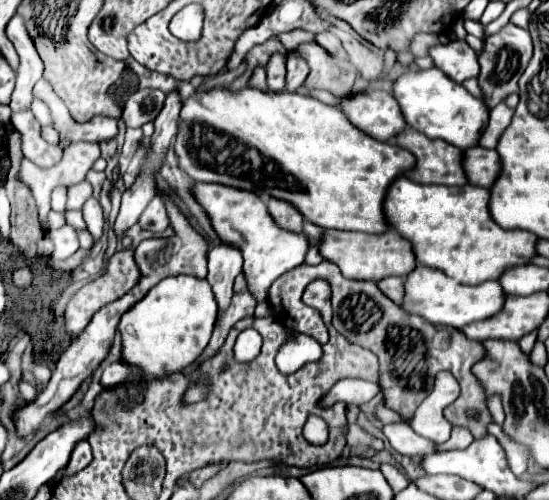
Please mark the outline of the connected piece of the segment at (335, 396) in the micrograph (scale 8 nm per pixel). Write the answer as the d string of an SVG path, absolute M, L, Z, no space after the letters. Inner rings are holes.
M344 378L344 380L338 380L332 386L332 390L324 396L324 404L344 402L344 404L360 406L360 404L372 400L376 394L378 394L378 384L358 380L358 378Z

